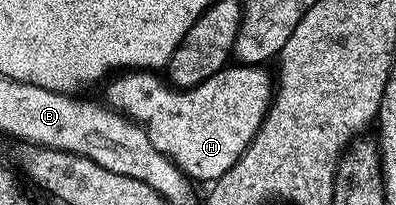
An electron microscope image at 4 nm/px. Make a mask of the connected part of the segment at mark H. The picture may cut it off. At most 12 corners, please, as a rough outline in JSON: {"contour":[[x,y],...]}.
{"contour":[[265,68],[189,90],[157,72],[104,83],[188,179],[212,184],[257,135],[275,93]]}

